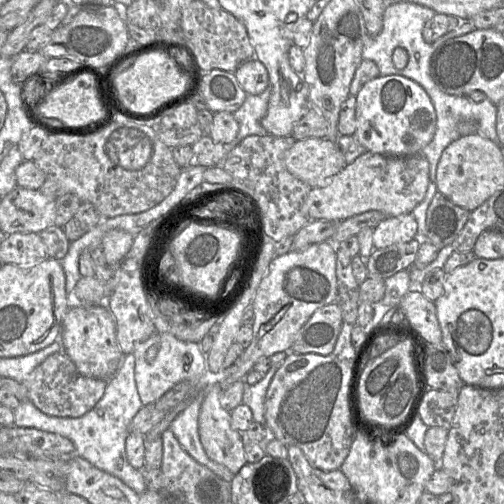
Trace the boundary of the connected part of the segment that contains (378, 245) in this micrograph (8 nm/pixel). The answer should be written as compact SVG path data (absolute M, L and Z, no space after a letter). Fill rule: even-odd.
M412 213L388 216L374 228L373 245L375 249L381 249L416 237L417 222Z

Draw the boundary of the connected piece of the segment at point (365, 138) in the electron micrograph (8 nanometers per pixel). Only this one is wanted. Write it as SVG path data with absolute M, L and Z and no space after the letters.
M378 76L356 96L355 138L366 151L392 156L412 156L431 142L436 130L436 112L426 91L415 81L400 76Z

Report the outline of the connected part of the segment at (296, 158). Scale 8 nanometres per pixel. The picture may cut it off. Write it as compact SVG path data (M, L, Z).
M296 140L284 155L286 169L310 188L323 186L347 164L337 140Z

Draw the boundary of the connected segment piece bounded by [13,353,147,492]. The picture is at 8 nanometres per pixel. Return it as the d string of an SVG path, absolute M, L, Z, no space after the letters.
M132 353L124 355L120 368L107 381L102 398L82 417L49 416L37 409L31 401L25 400L13 410L14 426L35 428L70 439L75 445L77 456L86 459L96 468L119 478L136 492L144 492L147 490L144 473L129 463L125 449L130 423L143 406L137 391L134 371L134 355Z

